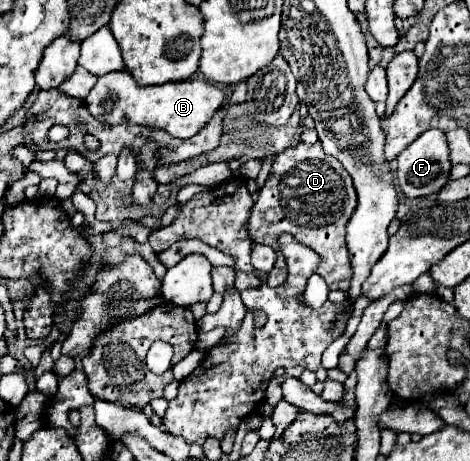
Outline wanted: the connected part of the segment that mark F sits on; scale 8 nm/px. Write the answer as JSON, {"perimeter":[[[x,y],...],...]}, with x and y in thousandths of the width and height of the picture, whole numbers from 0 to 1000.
{"perimeter":[[[911,280],[847,336],[847,397],[864,427],[906,427],[932,419],[962,371],[953,341],[953,306],[936,280]]]}

